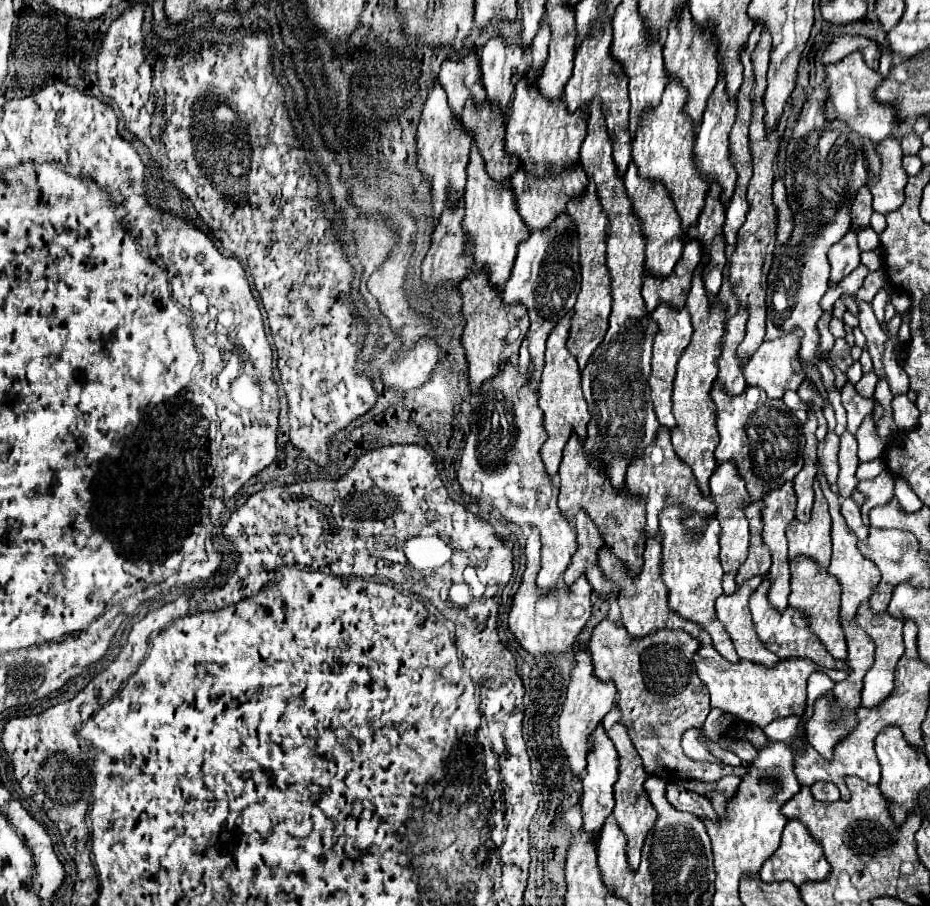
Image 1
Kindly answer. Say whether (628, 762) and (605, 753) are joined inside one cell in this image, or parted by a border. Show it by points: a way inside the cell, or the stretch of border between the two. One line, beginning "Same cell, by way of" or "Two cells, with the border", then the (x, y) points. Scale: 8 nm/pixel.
Two cells, with the border (606, 732), (607, 736), (611, 739), (612, 745), (615, 747), (619, 761), (618, 778), (616, 779), (615, 785), (613, 786), (615, 807), (612, 815)

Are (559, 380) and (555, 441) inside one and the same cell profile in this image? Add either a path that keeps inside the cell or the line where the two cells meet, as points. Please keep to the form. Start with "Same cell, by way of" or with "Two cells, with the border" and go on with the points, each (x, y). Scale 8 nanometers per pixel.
Same cell, by way of (553, 407)

